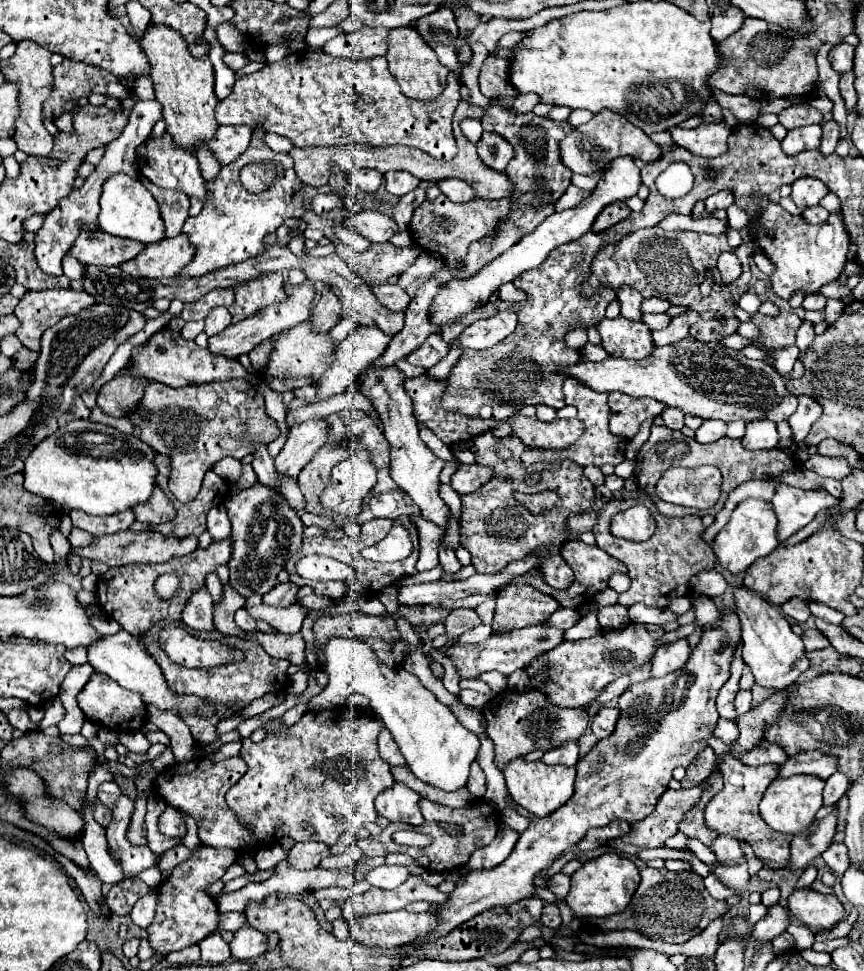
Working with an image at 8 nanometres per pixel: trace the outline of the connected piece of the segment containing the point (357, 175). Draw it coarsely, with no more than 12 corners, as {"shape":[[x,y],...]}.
{"shape":[[362,168],[350,174],[360,192],[376,192],[382,174]]}

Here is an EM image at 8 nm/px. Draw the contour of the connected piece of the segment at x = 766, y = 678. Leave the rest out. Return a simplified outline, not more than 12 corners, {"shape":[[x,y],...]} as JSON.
{"shape":[[736,588],[742,658],[764,688],[810,666],[802,638],[756,592]]}

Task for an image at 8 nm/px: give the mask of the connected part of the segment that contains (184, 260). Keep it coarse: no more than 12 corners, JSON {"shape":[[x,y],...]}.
{"shape":[[180,234],[146,246],[120,268],[128,276],[176,276],[194,256]]}

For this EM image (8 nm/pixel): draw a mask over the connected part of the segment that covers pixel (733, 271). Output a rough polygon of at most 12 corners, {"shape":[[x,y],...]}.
{"shape":[[732,252],[718,258],[724,286],[742,276],[742,264]]}

